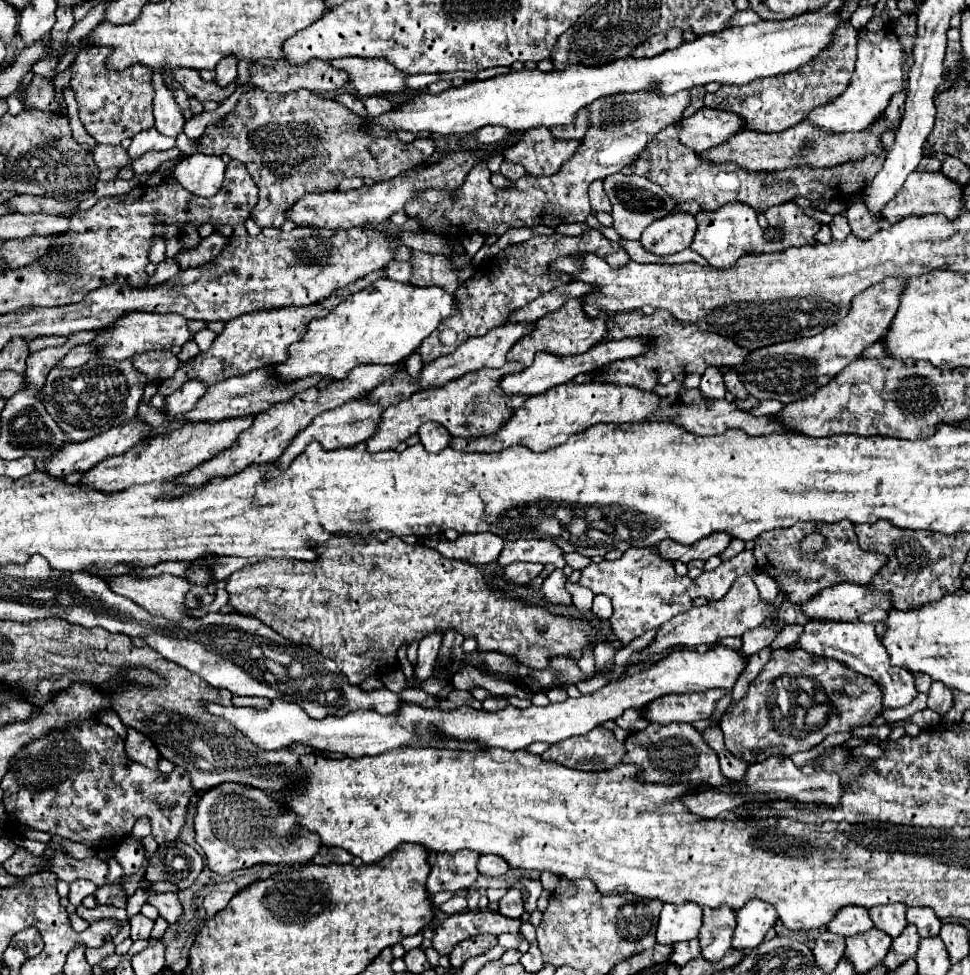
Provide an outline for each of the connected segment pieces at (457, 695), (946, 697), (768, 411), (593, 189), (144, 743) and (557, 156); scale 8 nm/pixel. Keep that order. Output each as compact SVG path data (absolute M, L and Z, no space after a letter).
M452 691L446 699L438 699L438 709L458 709L458 707L472 707L472 709L482 709L482 703L476 701L468 691Z
M934 681L930 686L928 693L928 709L946 715L946 711L950 711L954 707L954 699L952 699L952 691L946 689L942 683Z
M767 399L762 400L759 403L759 405L753 410L749 411L749 413L756 417L764 415L772 415L778 413L778 411L780 411L782 407L784 407L784 405L782 405L780 401L774 399Z
M598 179L598 181L594 181L592 185L590 185L590 205L592 205L592 209L598 213L598 211L604 211L604 213L610 213L610 209L612 209L612 205L610 205L610 199L606 197L606 193L604 193L604 187L602 187L602 181Z
M128 729L128 737L126 737L126 755L132 759L132 761L138 761L150 769L156 769L158 767L158 751L154 747L154 743L138 733L136 729Z
M530 129L530 133L524 133L522 139L514 145L510 145L504 151L504 159L510 163L518 163L526 169L530 175L552 175L560 171L560 167L574 155L580 141L558 141L550 135L550 129Z

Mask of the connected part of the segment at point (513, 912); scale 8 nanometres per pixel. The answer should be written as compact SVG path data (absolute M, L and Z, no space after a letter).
M510 889L502 899L500 899L500 913L506 915L506 917L512 917L512 919L520 919L522 913L524 913L524 907L522 907L522 893L518 889Z

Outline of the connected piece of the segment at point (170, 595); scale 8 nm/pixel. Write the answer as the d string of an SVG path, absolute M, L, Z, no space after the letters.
M176 575L158 577L112 577L110 589L122 597L132 599L136 605L146 609L150 615L162 615L178 621L184 617L184 595L192 587L186 579Z

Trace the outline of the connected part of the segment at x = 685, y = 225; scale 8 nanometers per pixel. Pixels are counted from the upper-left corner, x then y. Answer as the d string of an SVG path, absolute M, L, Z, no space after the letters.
M674 213L654 221L640 237L646 251L654 255L672 255L690 247L696 233L696 219L690 213Z

